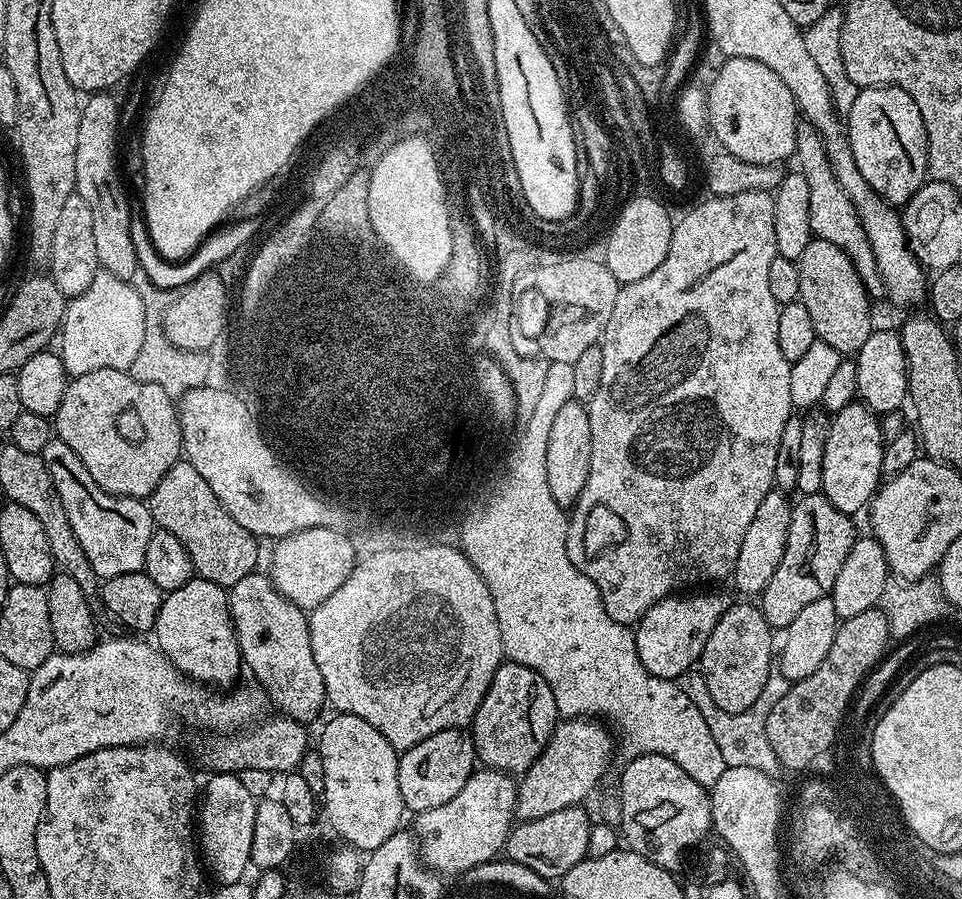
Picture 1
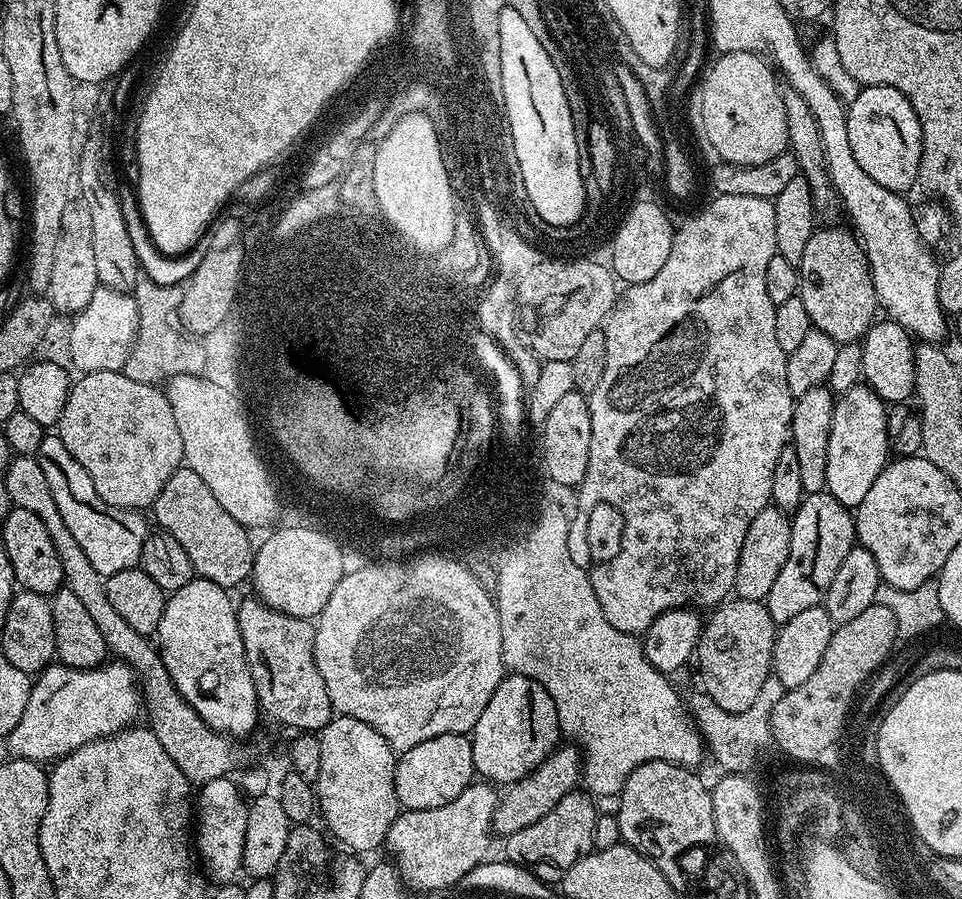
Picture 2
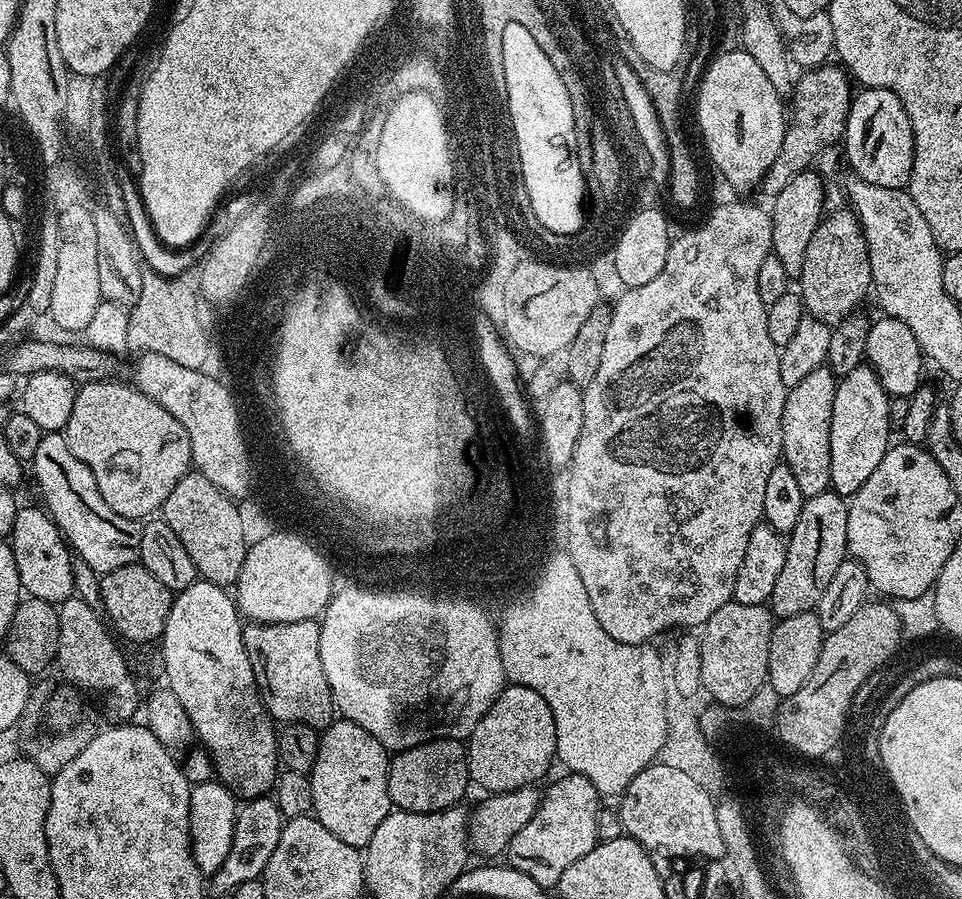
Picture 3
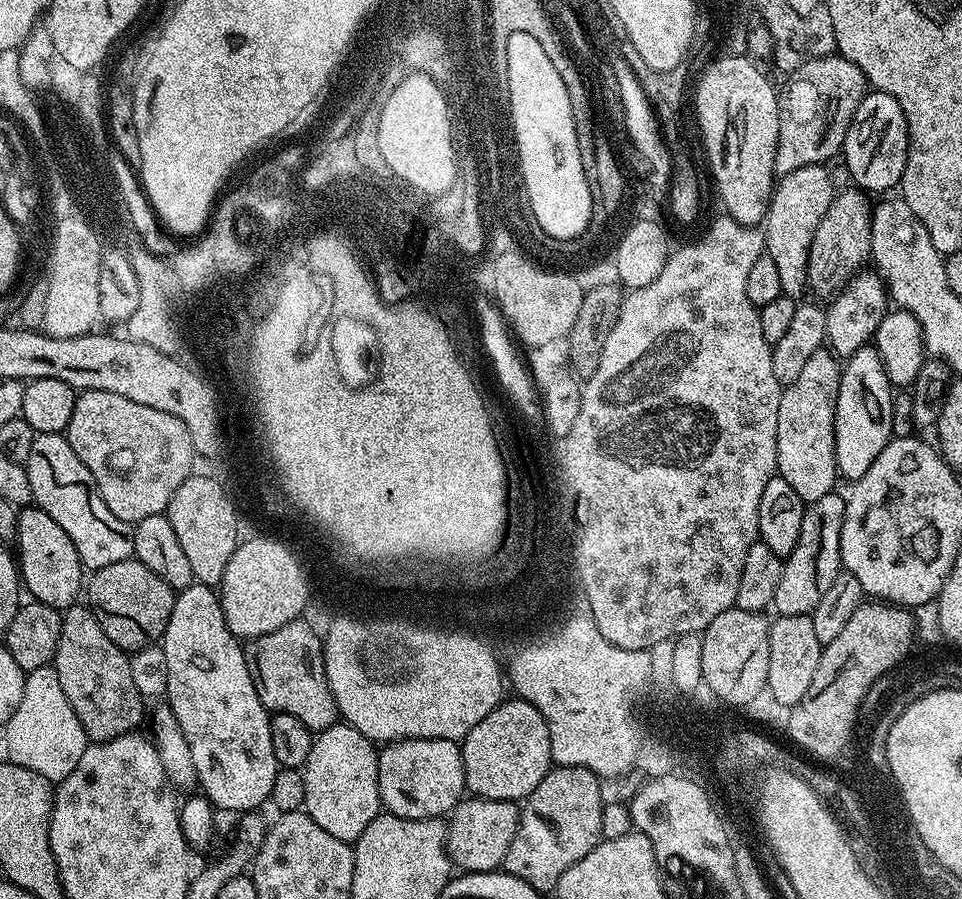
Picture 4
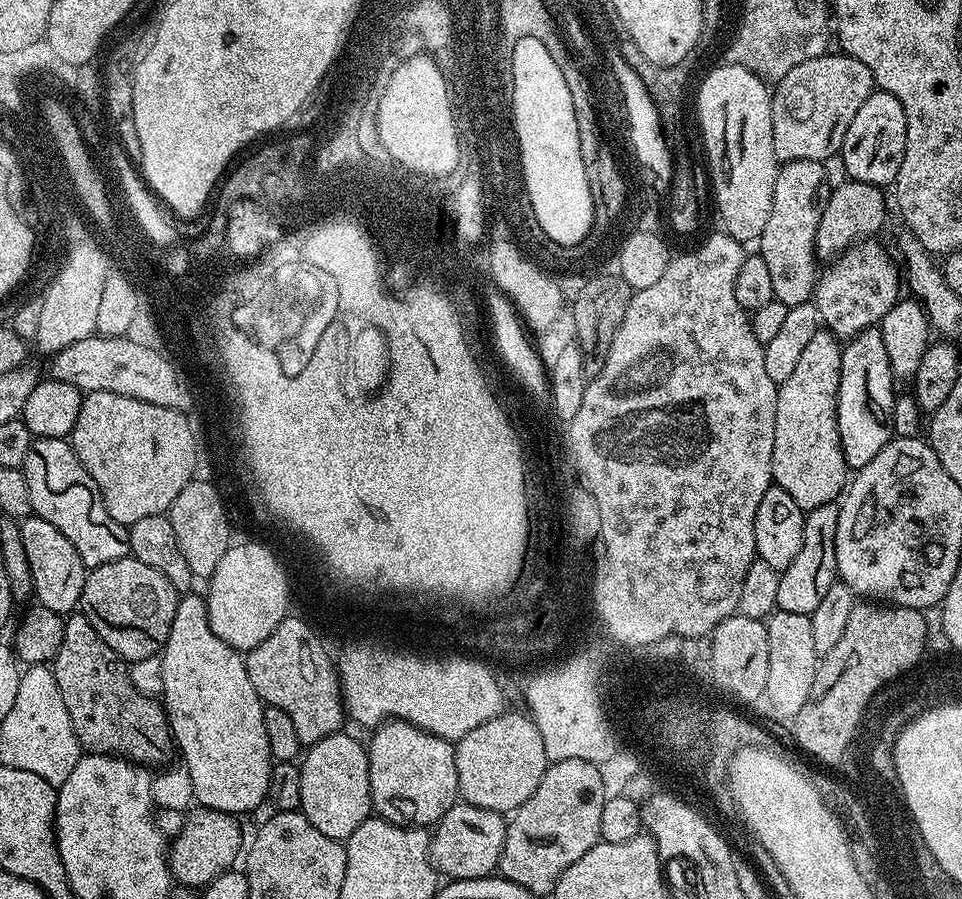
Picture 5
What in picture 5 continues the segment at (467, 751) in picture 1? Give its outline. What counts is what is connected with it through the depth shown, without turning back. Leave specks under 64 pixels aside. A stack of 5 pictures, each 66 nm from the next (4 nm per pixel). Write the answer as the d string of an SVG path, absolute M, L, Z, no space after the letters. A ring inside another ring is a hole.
M389 720L371 736L372 741L367 741L366 747L375 815L403 828L436 825L458 800L460 787L453 741L438 738L404 720Z

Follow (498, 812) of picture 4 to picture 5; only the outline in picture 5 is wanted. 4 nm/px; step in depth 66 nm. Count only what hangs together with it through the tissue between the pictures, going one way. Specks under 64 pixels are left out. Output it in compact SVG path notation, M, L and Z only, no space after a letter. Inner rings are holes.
M457 802L434 825L428 846L428 858L433 868L443 875L445 872L449 881L490 876L499 869L507 833L508 820L501 813L467 802Z

